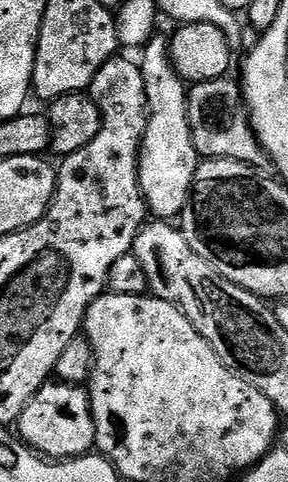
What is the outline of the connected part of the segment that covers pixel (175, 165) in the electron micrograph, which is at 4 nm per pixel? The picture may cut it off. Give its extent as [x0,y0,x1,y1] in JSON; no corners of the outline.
[138,36,202,219]

